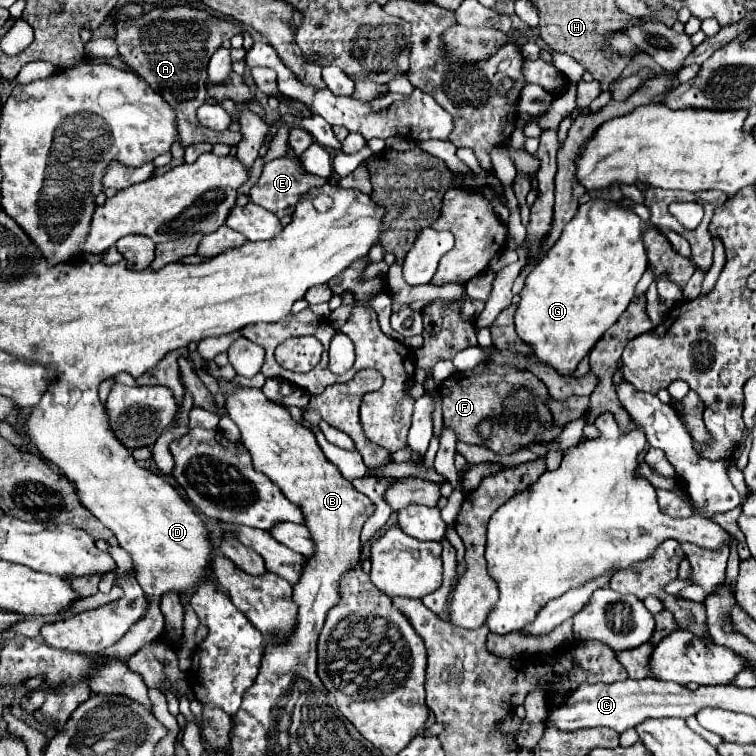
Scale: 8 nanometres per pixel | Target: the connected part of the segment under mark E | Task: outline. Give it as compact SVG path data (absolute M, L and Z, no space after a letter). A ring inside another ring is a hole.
M279 157L265 163L263 173L253 185L249 197L277 217L291 215L303 193L321 187L327 179L305 173L295 157Z

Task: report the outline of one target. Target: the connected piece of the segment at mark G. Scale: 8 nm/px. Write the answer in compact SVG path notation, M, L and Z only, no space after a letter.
M589 199L579 207L575 219L565 225L561 239L527 275L525 287L519 293L521 301L517 303L515 311L515 331L519 339L531 347L533 357L539 363L553 367L563 377L573 375L579 361L595 347L603 333L627 309L633 299L635 285L647 269L647 255L641 231L643 223L633 211L623 209L619 207L619 203L605 199Z

